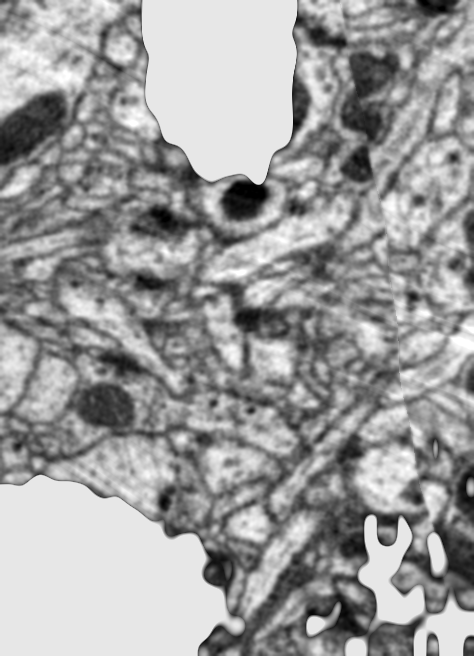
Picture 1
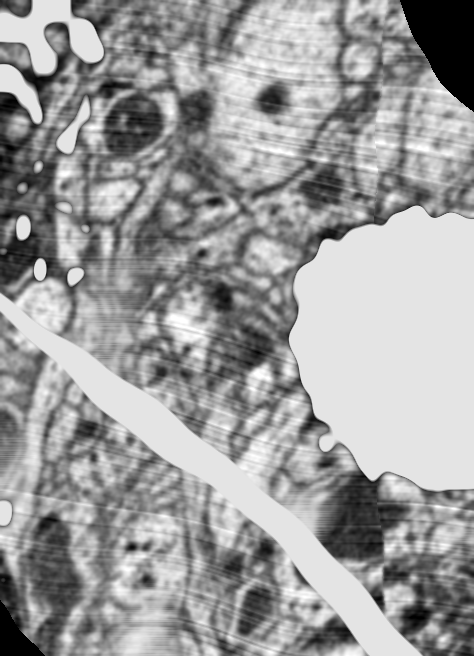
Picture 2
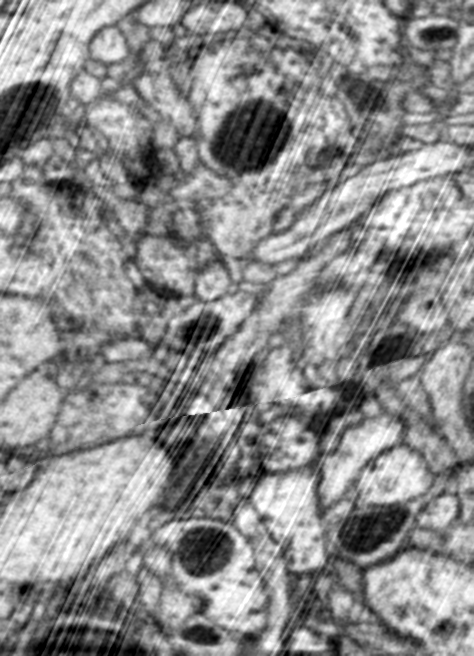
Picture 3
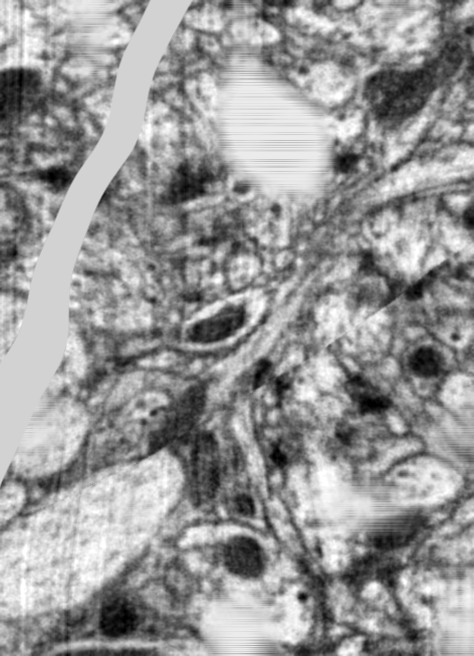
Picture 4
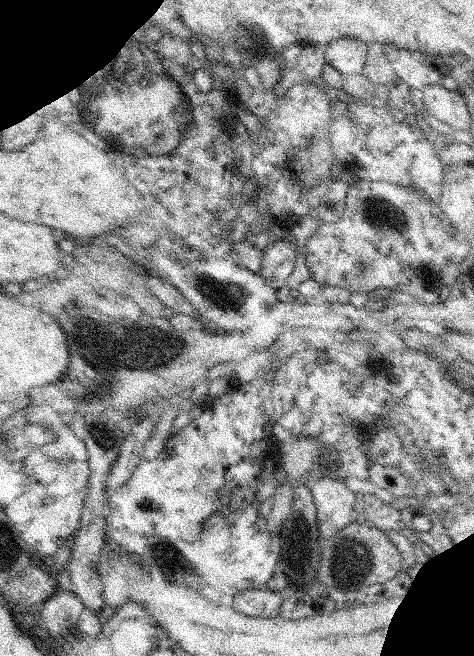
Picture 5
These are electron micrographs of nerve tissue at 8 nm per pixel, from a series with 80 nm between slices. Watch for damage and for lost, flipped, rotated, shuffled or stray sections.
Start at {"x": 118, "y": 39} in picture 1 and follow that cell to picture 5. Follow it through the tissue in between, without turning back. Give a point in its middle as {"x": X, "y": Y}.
{"x": 349, "y": 58}

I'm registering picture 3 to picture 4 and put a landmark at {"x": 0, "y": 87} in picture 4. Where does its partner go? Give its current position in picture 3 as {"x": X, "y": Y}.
{"x": 16, "y": 103}

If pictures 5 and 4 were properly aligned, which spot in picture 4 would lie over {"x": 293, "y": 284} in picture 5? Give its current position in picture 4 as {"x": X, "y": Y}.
{"x": 269, "y": 268}

